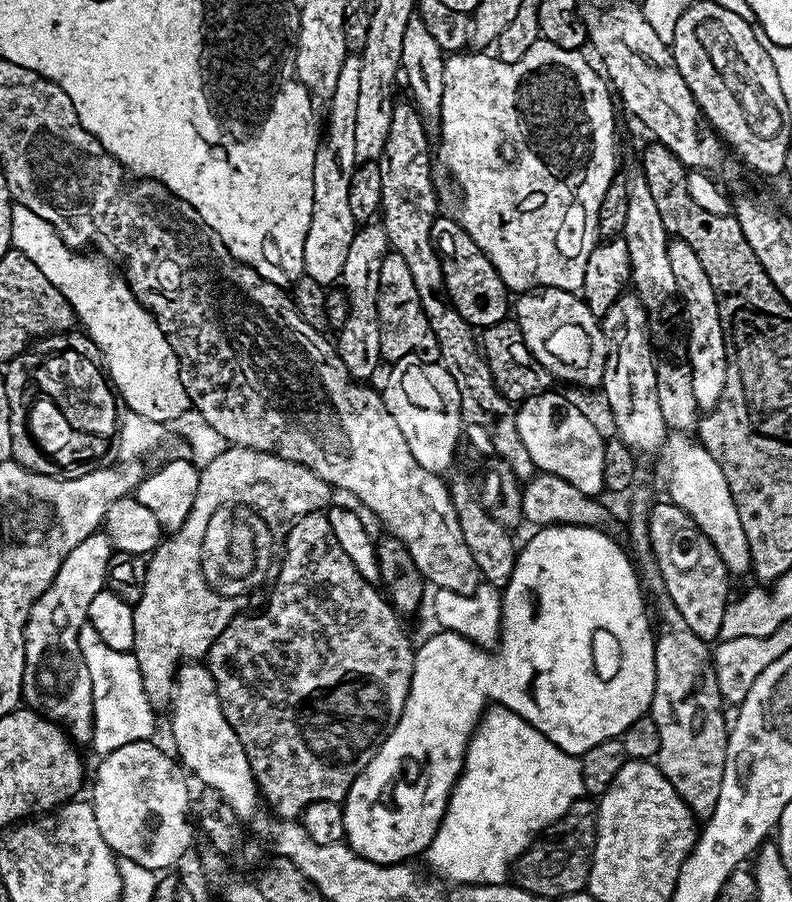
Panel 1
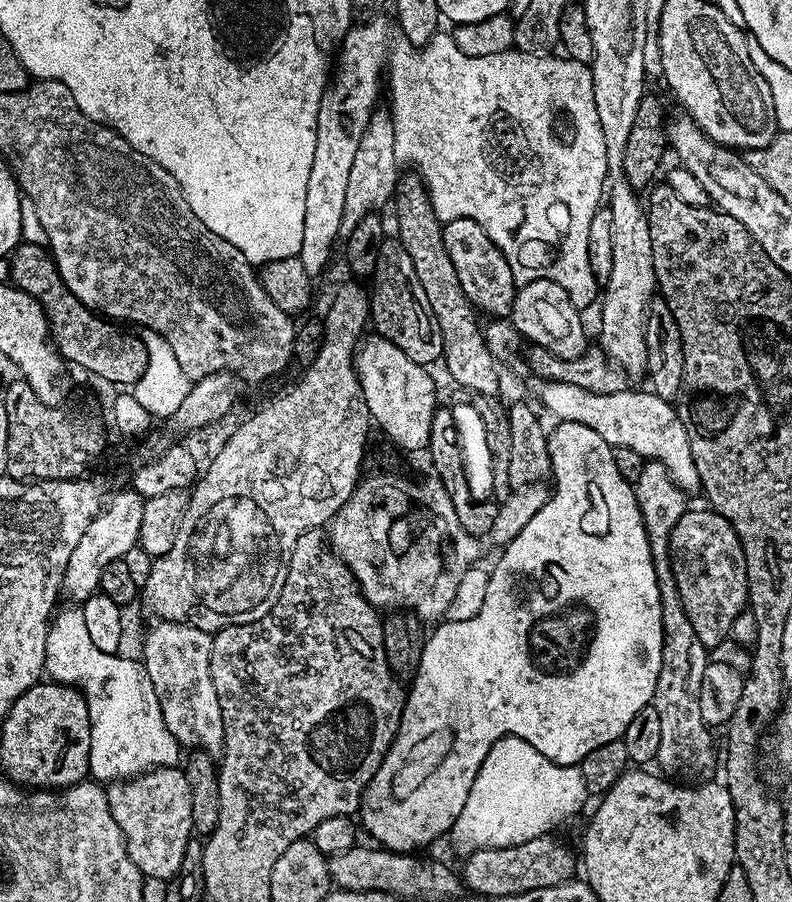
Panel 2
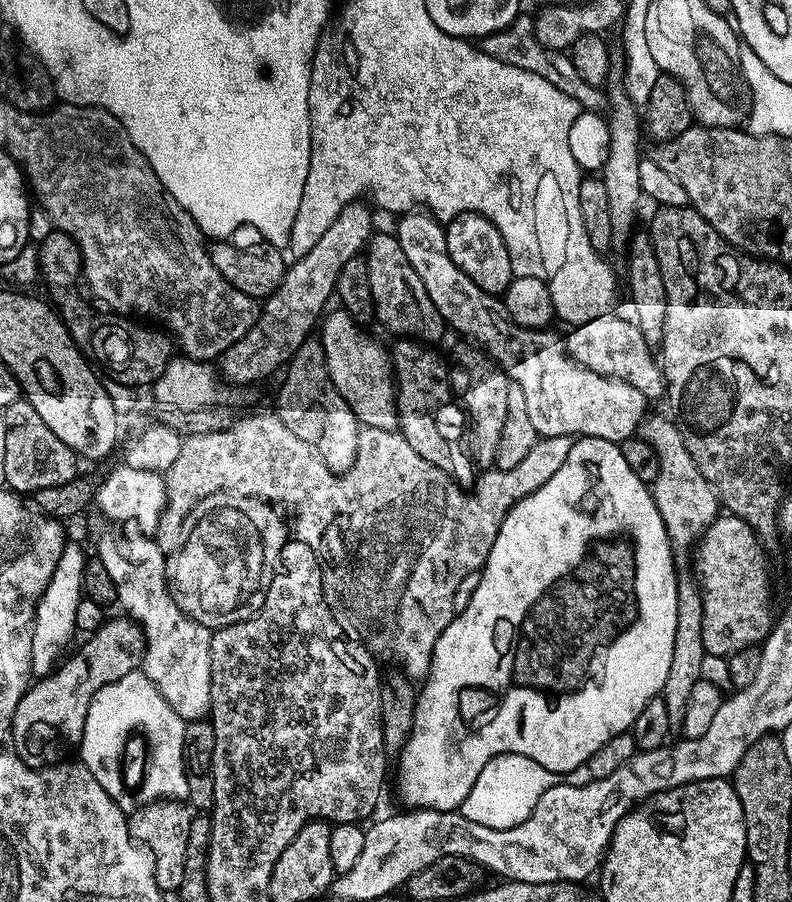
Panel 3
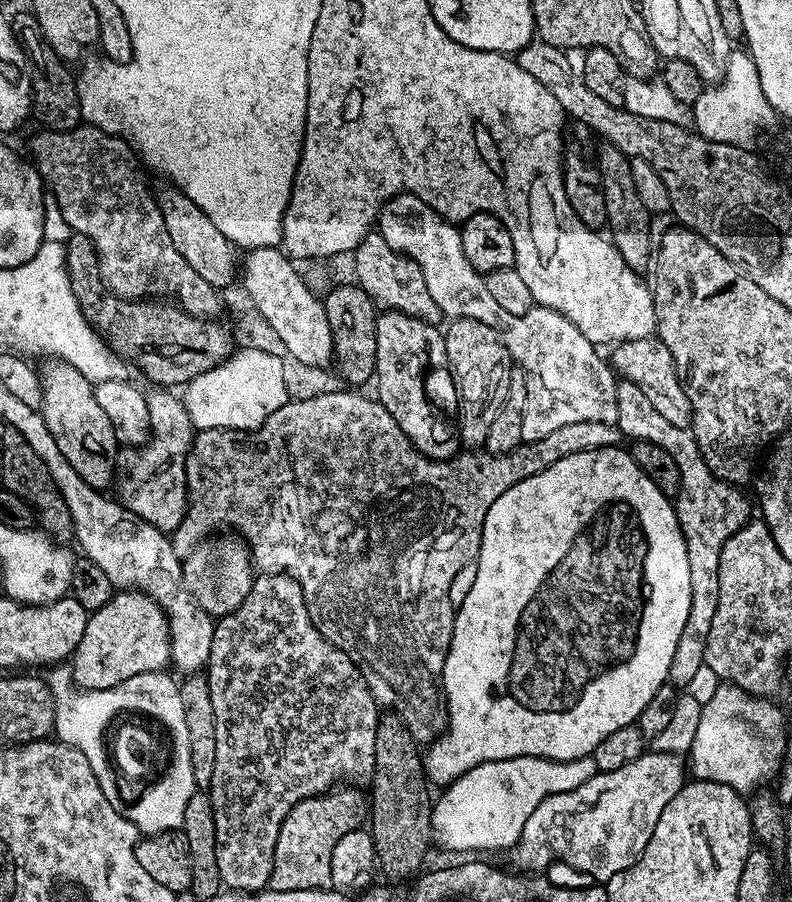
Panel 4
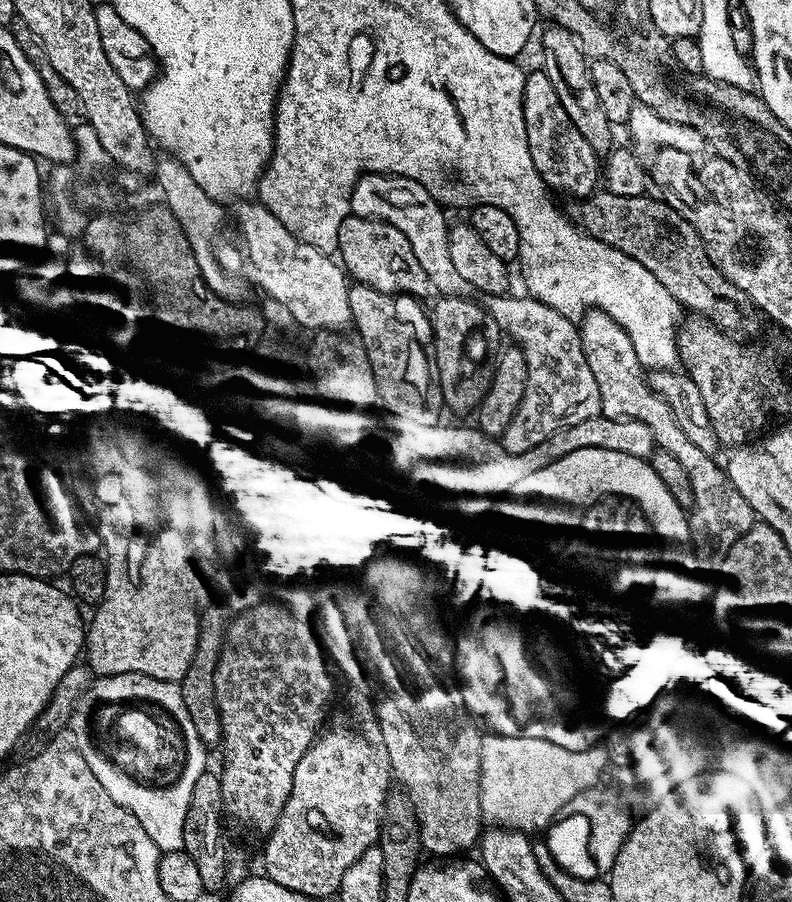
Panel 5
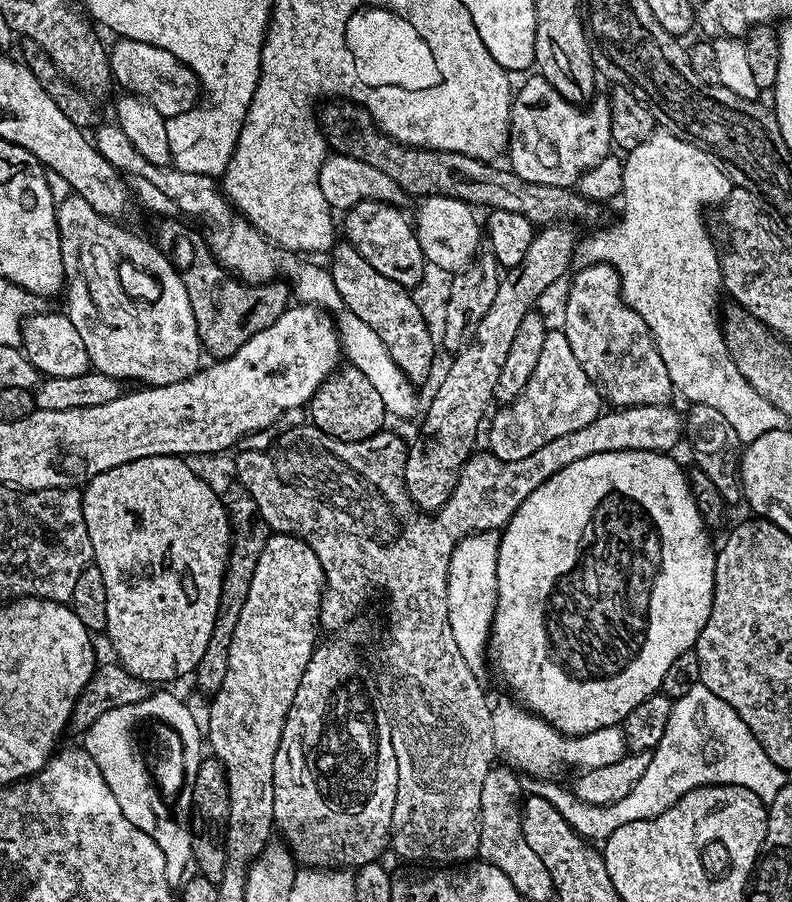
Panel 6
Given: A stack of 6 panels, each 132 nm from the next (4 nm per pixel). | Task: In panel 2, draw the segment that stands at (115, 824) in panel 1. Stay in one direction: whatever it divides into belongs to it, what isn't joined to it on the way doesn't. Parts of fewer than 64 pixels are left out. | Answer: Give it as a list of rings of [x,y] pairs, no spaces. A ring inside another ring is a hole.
[[[179,767],[149,768],[138,776],[107,785],[110,814],[124,836],[128,856],[141,876],[169,881],[179,873],[186,846],[193,835],[190,786]]]

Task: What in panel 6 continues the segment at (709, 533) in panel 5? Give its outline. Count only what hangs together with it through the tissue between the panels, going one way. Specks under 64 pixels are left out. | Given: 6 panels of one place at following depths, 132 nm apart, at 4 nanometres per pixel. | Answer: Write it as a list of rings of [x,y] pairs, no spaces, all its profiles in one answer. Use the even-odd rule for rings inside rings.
[[[591,262],[572,280],[568,288],[568,297],[564,300],[564,324],[562,330],[566,334],[566,342],[570,342],[570,350],[574,350],[574,358],[578,358],[578,366],[586,370],[586,378],[590,378],[593,386],[600,391],[601,397],[608,400],[609,405],[616,408],[633,408],[643,404],[668,404],[674,389],[670,382],[670,373],[666,371],[666,362],[662,362],[662,354],[658,354],[658,346],[650,334],[650,326],[642,322],[642,314],[638,314],[629,306],[620,294],[620,276],[611,264]]]

